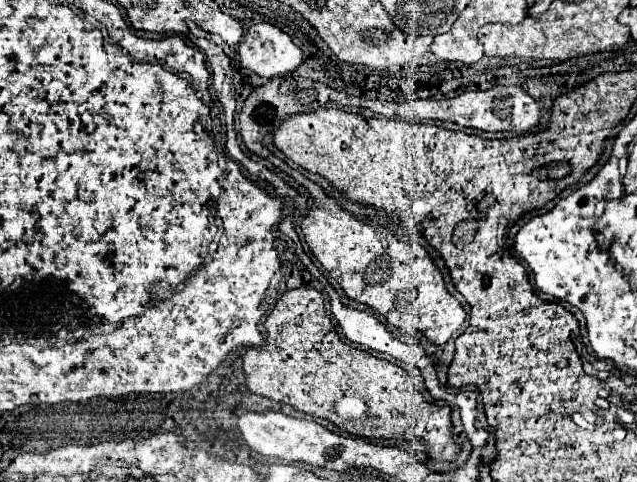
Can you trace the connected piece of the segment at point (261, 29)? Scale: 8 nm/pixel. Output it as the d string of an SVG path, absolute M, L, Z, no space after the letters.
M256 23L240 43L242 67L260 77L276 77L294 71L302 63L302 51L292 39L270 23Z

